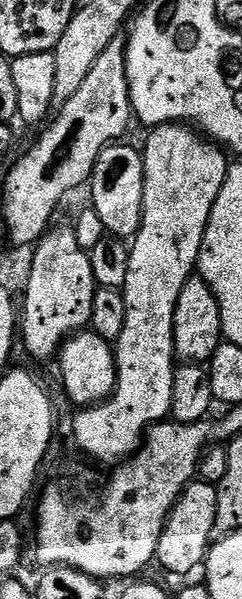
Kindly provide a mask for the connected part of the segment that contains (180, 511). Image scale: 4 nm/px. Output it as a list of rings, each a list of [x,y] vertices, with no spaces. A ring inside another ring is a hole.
[[[192,481],[175,501],[171,516],[163,527],[155,559],[171,575],[187,575],[204,566],[207,552],[211,550],[216,534],[217,487],[213,483]],[[212,535],[212,536],[211,536]]]

